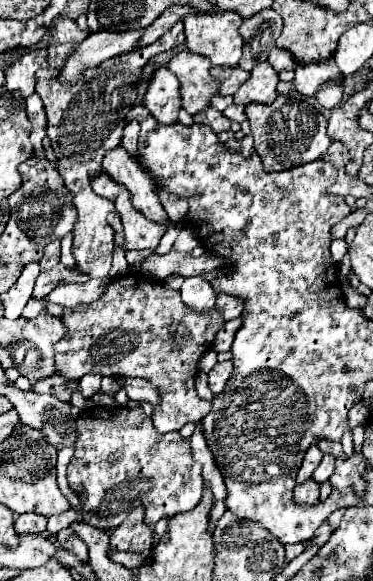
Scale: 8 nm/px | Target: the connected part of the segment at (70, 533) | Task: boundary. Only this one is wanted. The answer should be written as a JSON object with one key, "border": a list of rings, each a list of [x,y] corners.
{"border":[[[63,529],[63,531],[59,531],[55,537],[57,537],[59,547],[63,547],[63,549],[67,549],[67,551],[73,551],[79,559],[87,561],[87,545],[83,545],[83,541],[75,535],[73,529]]]}

